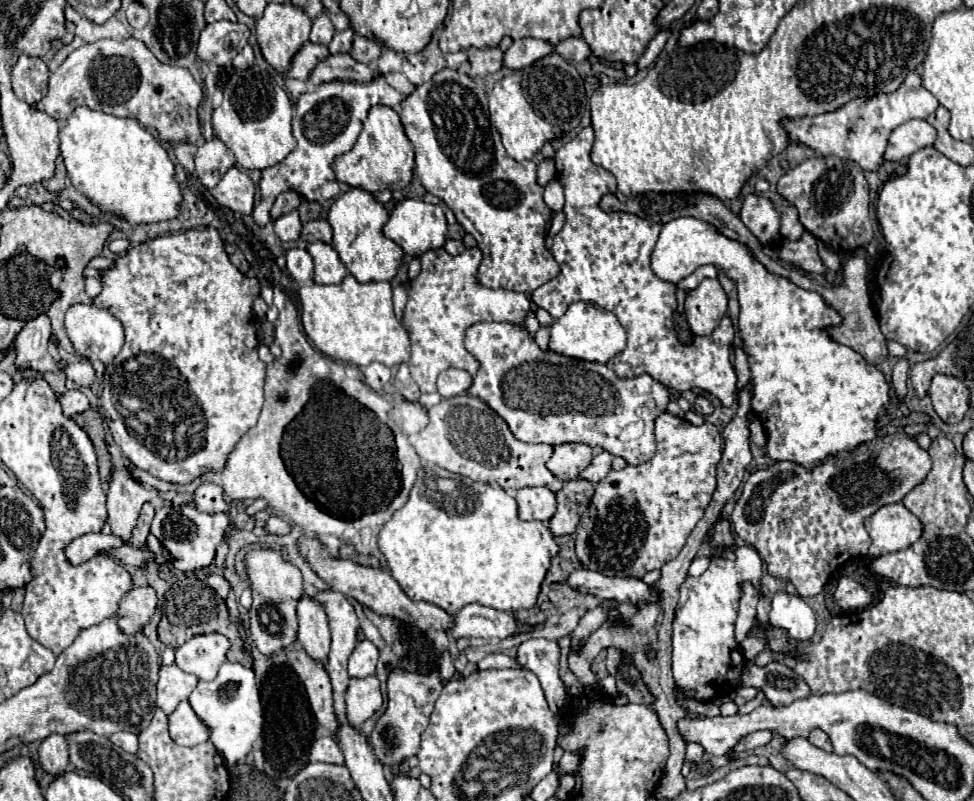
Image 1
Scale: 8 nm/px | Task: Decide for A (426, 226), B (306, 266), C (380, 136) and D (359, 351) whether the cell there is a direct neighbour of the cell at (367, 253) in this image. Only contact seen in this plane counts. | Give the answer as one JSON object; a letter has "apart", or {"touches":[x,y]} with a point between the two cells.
{"A":{"touches":[391,239]},"B":"apart","C":{"touches":[362,189]},"D":{"touches":[367,280]}}

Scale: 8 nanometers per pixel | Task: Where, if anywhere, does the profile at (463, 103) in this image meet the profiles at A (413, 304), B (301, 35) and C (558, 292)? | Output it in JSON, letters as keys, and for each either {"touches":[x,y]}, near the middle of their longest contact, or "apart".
{"A":{"touches":[492,287]},"B":"apart","C":{"touches":[550,279]}}

